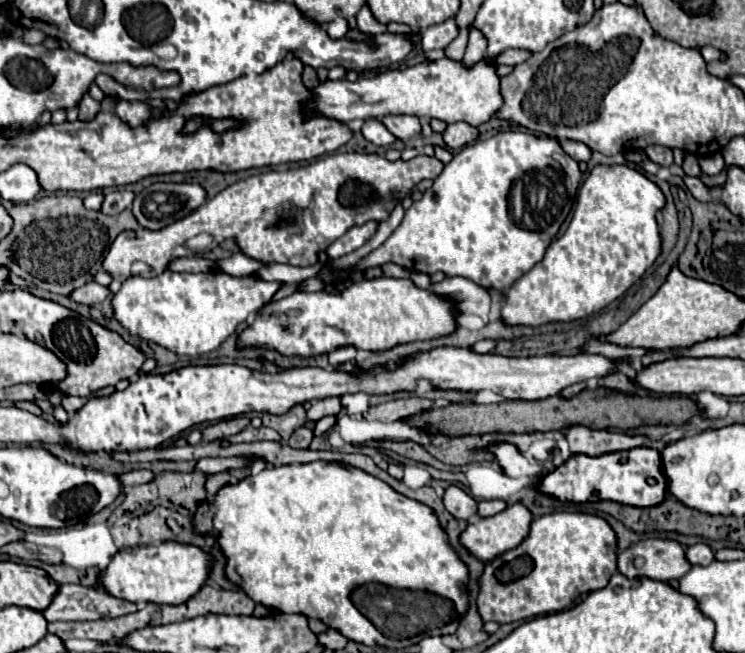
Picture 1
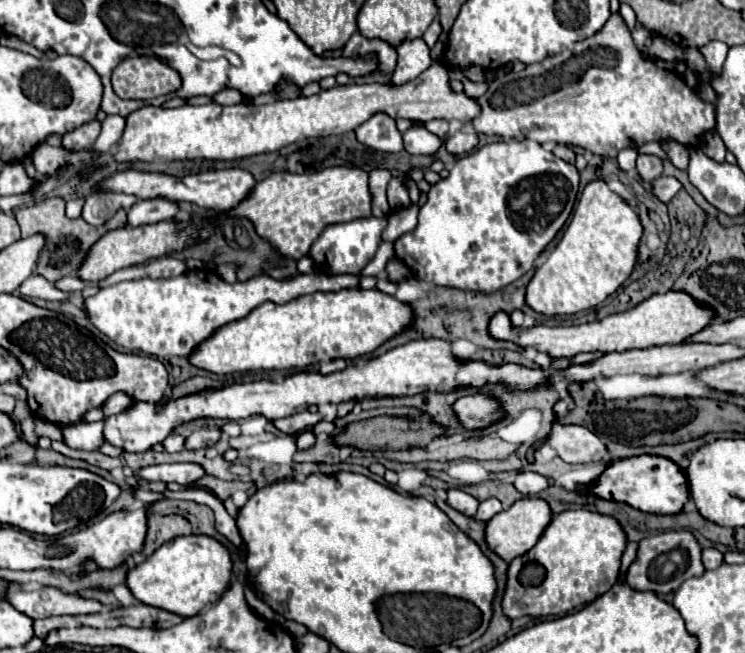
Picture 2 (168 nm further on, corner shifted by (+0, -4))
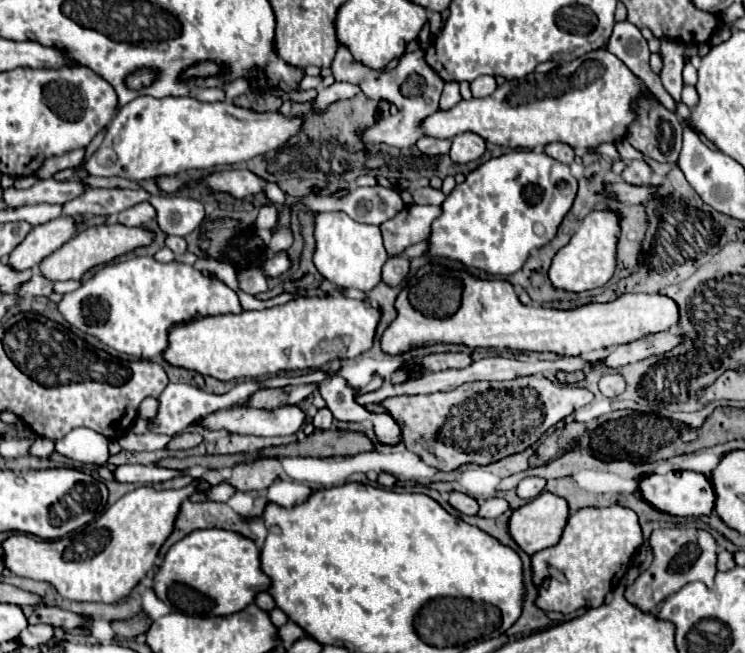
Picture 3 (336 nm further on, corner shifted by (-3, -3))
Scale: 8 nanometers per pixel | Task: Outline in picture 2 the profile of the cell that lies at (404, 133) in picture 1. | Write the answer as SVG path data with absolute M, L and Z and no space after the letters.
M416 126L416 128L408 128L404 134L404 148L410 154L420 154L420 156L432 156L442 140L438 136L434 136L432 132L428 132L424 126Z

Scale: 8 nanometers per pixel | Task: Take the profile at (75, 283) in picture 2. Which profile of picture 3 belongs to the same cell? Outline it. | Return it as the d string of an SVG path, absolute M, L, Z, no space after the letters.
M33 273L29 281L25 281L21 287L19 287L23 293L29 293L29 295L51 295L51 289L53 289L53 283L49 279L45 279L41 273Z

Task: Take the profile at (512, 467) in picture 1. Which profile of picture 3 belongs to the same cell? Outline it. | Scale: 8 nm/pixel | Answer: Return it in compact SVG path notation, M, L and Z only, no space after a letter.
M527 477L523 479L519 485L517 485L517 495L525 501L531 501L535 499L537 495L543 493L543 487L545 487L545 479L539 479L539 477Z

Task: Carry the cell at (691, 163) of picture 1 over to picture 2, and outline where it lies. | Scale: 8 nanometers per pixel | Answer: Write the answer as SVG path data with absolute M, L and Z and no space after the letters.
M668 142L666 144L666 152L670 154L670 162L680 168L680 170L686 170L688 168L688 148L682 146L682 144L676 144L676 142Z

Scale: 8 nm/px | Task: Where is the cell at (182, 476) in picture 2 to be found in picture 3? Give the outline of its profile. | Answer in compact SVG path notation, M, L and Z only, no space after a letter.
M119 465L113 471L113 479L119 483L139 483L139 485L153 485L163 483L171 477L183 475L181 471L153 467L153 465Z

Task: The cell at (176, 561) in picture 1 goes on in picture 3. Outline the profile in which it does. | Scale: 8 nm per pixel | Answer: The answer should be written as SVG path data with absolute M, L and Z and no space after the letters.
M193 531L177 541L155 573L157 597L183 615L227 617L251 605L261 591L269 591L271 579L261 569L257 545L235 531Z

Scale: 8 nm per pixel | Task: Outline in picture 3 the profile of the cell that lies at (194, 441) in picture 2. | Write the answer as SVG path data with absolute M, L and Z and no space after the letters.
M183 431L175 437L171 437L171 441L167 443L167 449L175 447L175 449L191 449L191 447L197 447L199 443L203 441L203 437L199 433L189 433L189 431Z

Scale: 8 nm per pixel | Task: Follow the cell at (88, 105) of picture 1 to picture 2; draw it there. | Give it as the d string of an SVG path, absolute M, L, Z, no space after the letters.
M90 120L88 124L82 124L80 128L66 132L62 138L62 146L68 150L82 150L82 148L92 148L96 138L100 134L100 122Z

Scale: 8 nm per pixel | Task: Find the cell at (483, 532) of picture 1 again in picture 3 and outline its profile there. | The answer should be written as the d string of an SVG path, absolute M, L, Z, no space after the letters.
M541 493L539 497L531 499L529 503L519 507L517 511L513 511L513 515L509 519L509 533L525 553L535 555L537 551L543 551L543 549L559 543L561 533L567 525L567 519L569 519L567 501L559 495L553 495L553 493Z

